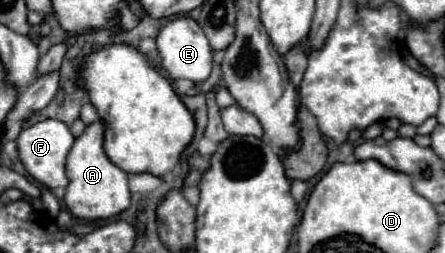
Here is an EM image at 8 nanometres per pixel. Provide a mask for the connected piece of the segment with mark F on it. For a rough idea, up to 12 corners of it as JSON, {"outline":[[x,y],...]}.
{"outline":[[58,119],[24,127],[22,165],[48,189],[68,185],[74,137]]}

